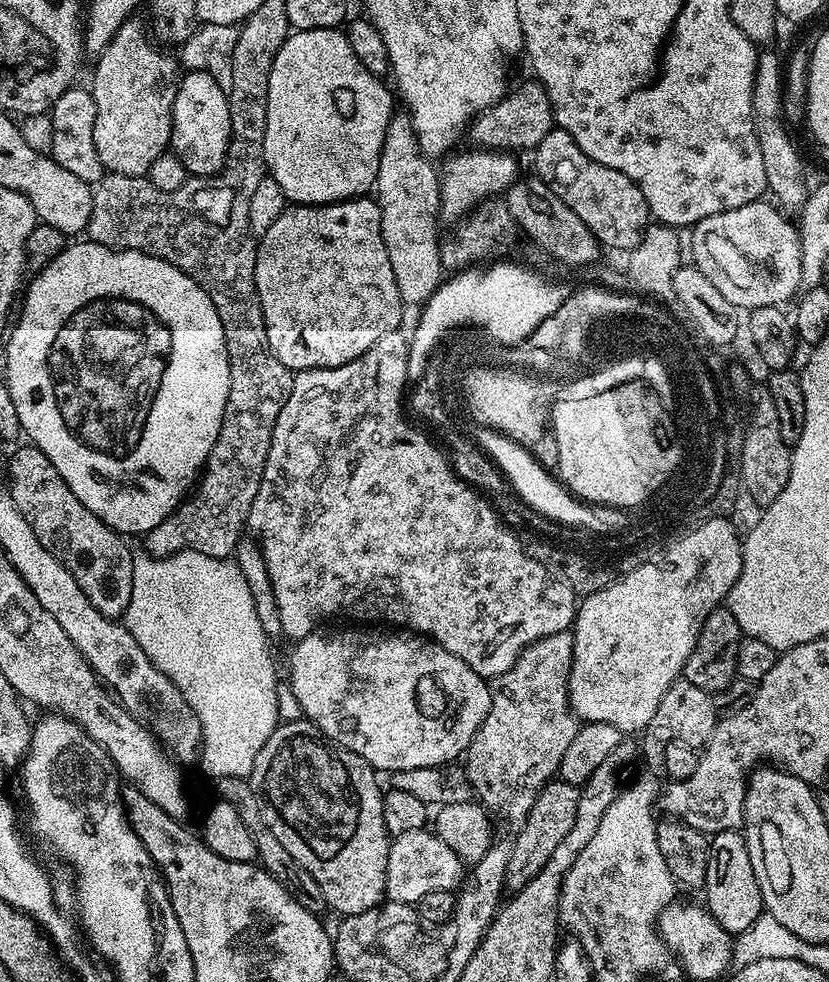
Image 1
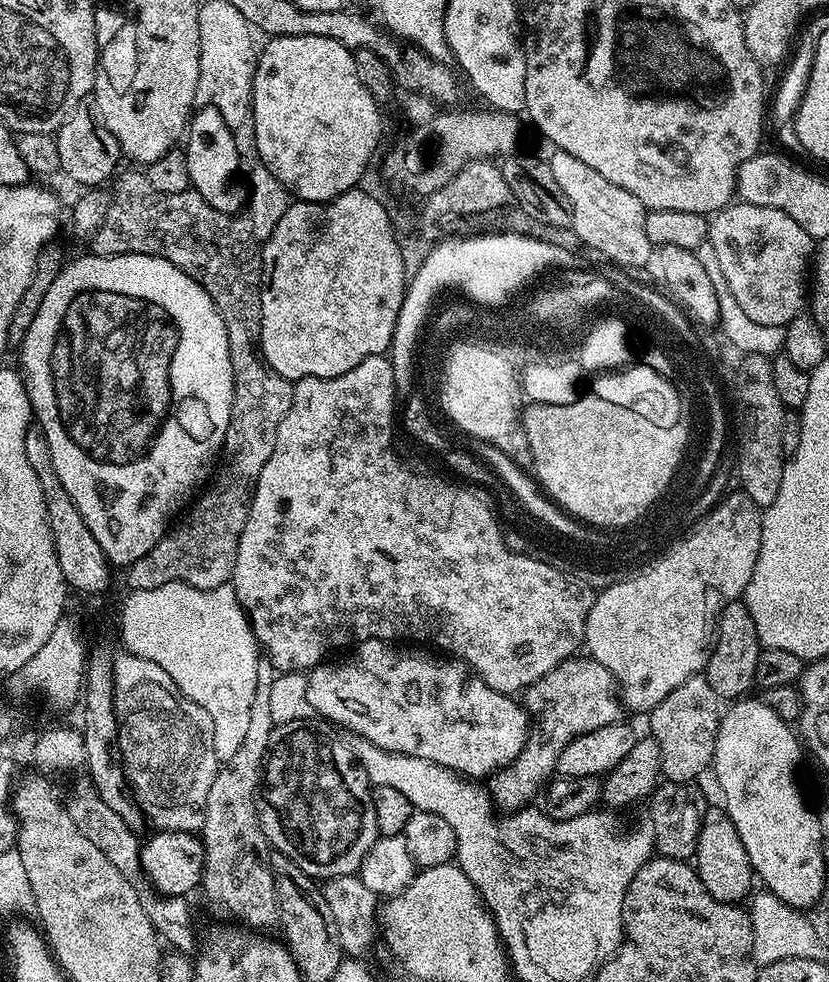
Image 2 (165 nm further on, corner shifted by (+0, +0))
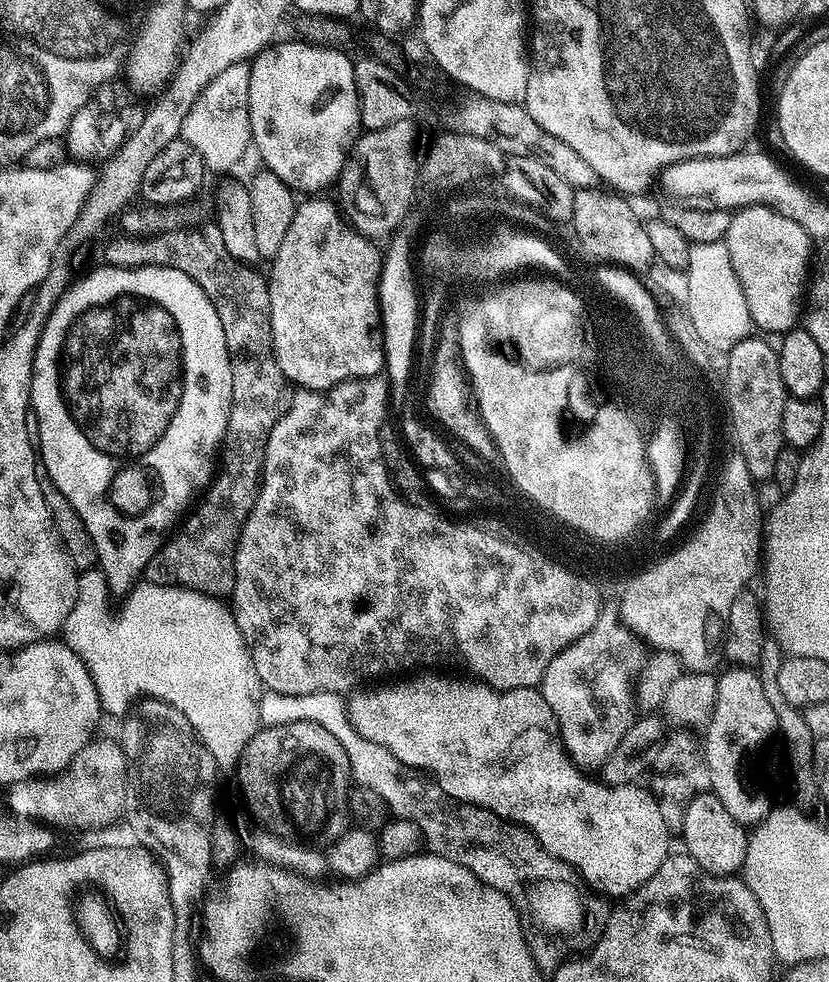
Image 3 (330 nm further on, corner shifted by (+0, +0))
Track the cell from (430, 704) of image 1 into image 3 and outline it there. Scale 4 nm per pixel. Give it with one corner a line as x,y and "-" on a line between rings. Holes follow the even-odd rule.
436,670
425,672
428,672
425,676
412,676
409,680
400,680
397,684
384,684
381,688
370,689
369,692
357,691
351,697
353,700
349,699
346,704
347,723
354,730
358,730
358,734
362,734
362,738
370,738
370,742
378,742
378,746
390,750
394,754
394,758
398,758
398,762
431,774
441,790
450,798
460,801
461,804
473,804
479,808
485,808
493,812
495,816
501,816
503,820
511,820
513,824
527,828
534,839
551,856
566,862
571,868
575,868
580,874
581,881
591,888
593,893
599,894
601,897
623,898
629,896
634,890
638,890
638,886
642,886
648,881
650,874
654,874
654,870
658,870
658,866
662,866
662,862
670,854
670,848
668,848
670,833
666,822
662,822
662,813
658,811
655,796
647,787
640,788
641,786
636,784
623,784
617,788
609,788
599,779
591,780
588,777
591,775
585,774
577,768
568,757
568,751
564,749
554,710
550,710
550,706
541,692
536,688
515,688
509,692
502,692
475,678
459,680
456,676
439,676
436,673
439,671

